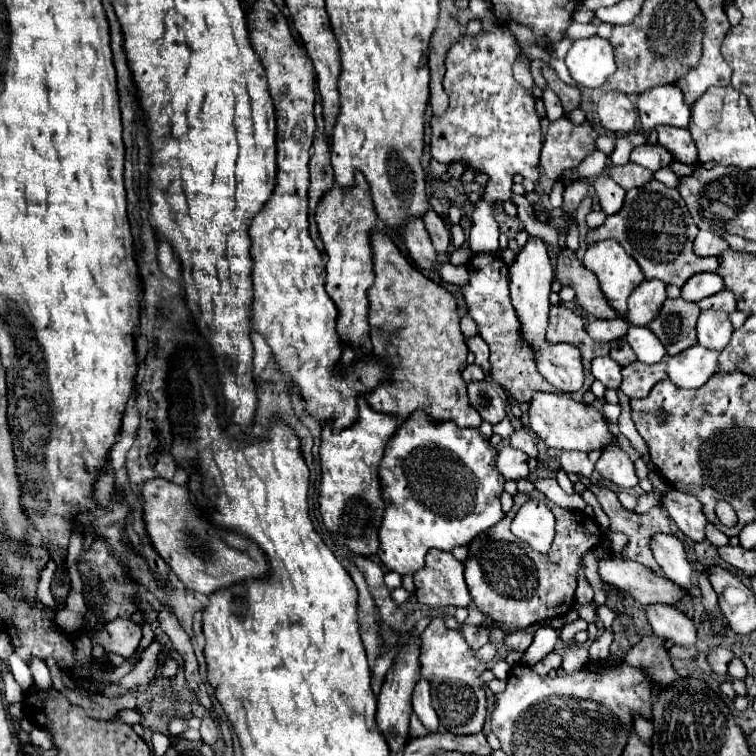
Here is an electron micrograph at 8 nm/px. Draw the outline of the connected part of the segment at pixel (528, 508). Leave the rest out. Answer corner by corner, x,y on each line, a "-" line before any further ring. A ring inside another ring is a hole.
528,501
512,521
512,533
532,545
536,551
548,551
555,535
554,515
540,501

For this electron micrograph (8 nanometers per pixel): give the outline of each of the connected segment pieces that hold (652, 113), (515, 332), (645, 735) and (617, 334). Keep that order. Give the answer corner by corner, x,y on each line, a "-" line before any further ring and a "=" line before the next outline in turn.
660,85
644,91
636,101
636,111
644,135
654,131
658,125
688,127
690,123
690,107
684,105
676,85
=
474,255
468,263
470,283
462,287
462,295
468,305
468,315
476,321
482,339
490,347
490,363
492,363
492,379
504,387
518,403
530,403
530,393
546,391
554,393
552,385
536,373
532,353
524,349
520,341
520,323
516,323
516,313
512,309
508,297
508,267
498,255
=
636,717
636,721
634,721
634,731
638,733
638,737
640,737
642,741
648,741
648,739
652,737
652,723
646,721
646,719
642,719
642,717
=
616,317
616,319
594,319
592,323
588,323
586,331
594,341
602,341
602,343
610,343
616,339
622,339
628,331
628,321
624,317

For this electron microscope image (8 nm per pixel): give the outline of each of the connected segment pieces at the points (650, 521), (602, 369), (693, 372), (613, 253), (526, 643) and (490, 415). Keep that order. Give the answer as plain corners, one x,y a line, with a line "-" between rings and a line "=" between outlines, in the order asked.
578,475
578,479
586,485
588,491
592,491
592,493
596,495
596,499
598,499
598,503
602,505
604,513
610,517
610,529
628,535
628,545
626,545
626,551
624,551
626,559
638,561
638,563
642,563
642,565
646,565
646,567
650,567
650,569
654,569
654,571
660,571
660,567
656,565
656,561
654,561
654,557
652,557
652,553
650,553
650,549
648,549
648,541
650,541
650,537
656,535
656,533
670,533
670,517
668,517
668,513
664,513
664,507
652,507
648,513
638,515
638,513
634,513
634,511
624,509
624,507
620,505
620,501
618,501
618,497
616,497
614,491
610,491
610,489
606,489
606,487
602,487
602,485
594,485
594,483
590,483
588,477
582,477
582,475
=
598,357
592,361
592,375
604,383
608,389
618,389
622,383
622,367
616,365
610,357
=
692,345
690,349
666,359
666,373
676,387
698,389
716,373
718,355
718,351
=
612,239
590,245
584,253
584,265
598,277
608,305
618,315
624,315
628,295
644,281
640,265
=
546,621
546,623
538,623
538,625
530,625
530,627
524,629
524,631
518,631
518,633
508,635
508,637
506,637
506,647
508,647
508,649
514,649
514,651
526,651
526,649
530,647
532,639
534,639
536,629
542,627
542,625
548,625
548,621
=
492,379
480,383
468,383
468,397
484,421
496,425
506,417
504,399

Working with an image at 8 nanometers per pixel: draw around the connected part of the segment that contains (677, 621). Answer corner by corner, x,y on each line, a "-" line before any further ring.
666,603
648,605
646,619
654,635
670,639
674,645
684,645
684,647
696,645
696,627
692,619
688,619
674,605
666,605

